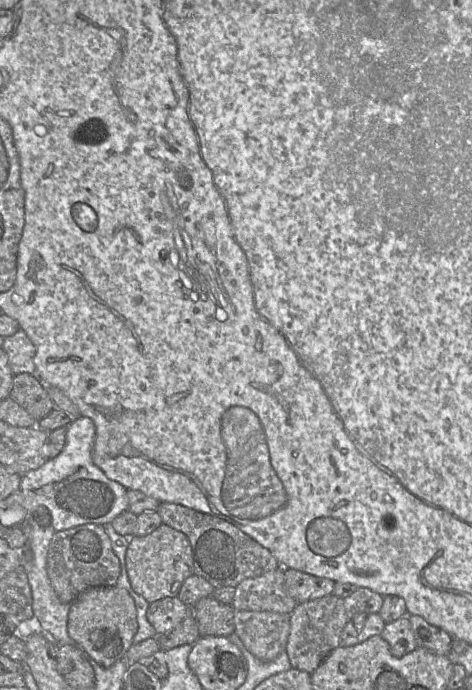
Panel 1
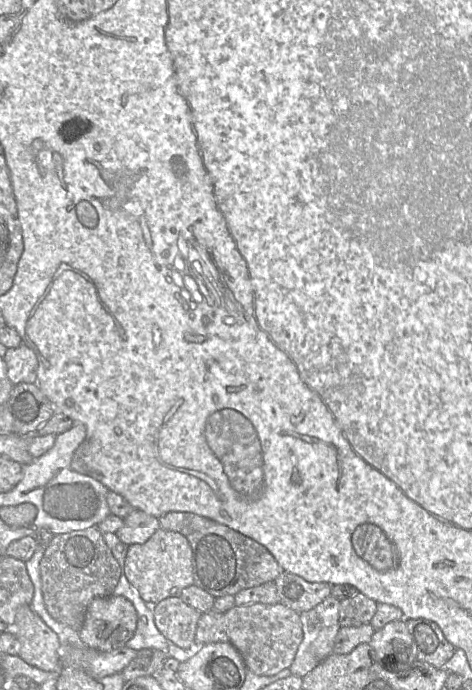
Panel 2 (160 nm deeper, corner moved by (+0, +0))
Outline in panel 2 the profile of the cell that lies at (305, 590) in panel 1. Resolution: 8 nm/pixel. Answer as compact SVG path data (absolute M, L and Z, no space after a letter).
M282 571L274 580L280 603L298 614L311 610L331 595L332 585L326 582L309 582L301 576Z

